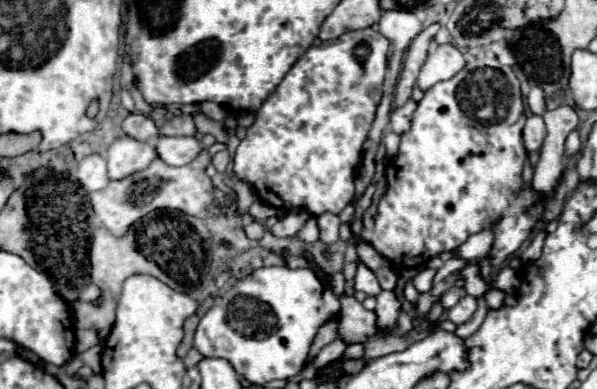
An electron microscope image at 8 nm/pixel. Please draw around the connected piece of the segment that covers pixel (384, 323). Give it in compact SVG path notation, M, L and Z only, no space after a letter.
M381 291L377 297L377 327L379 331L395 331L397 329L397 317L401 311L401 303L393 291Z

